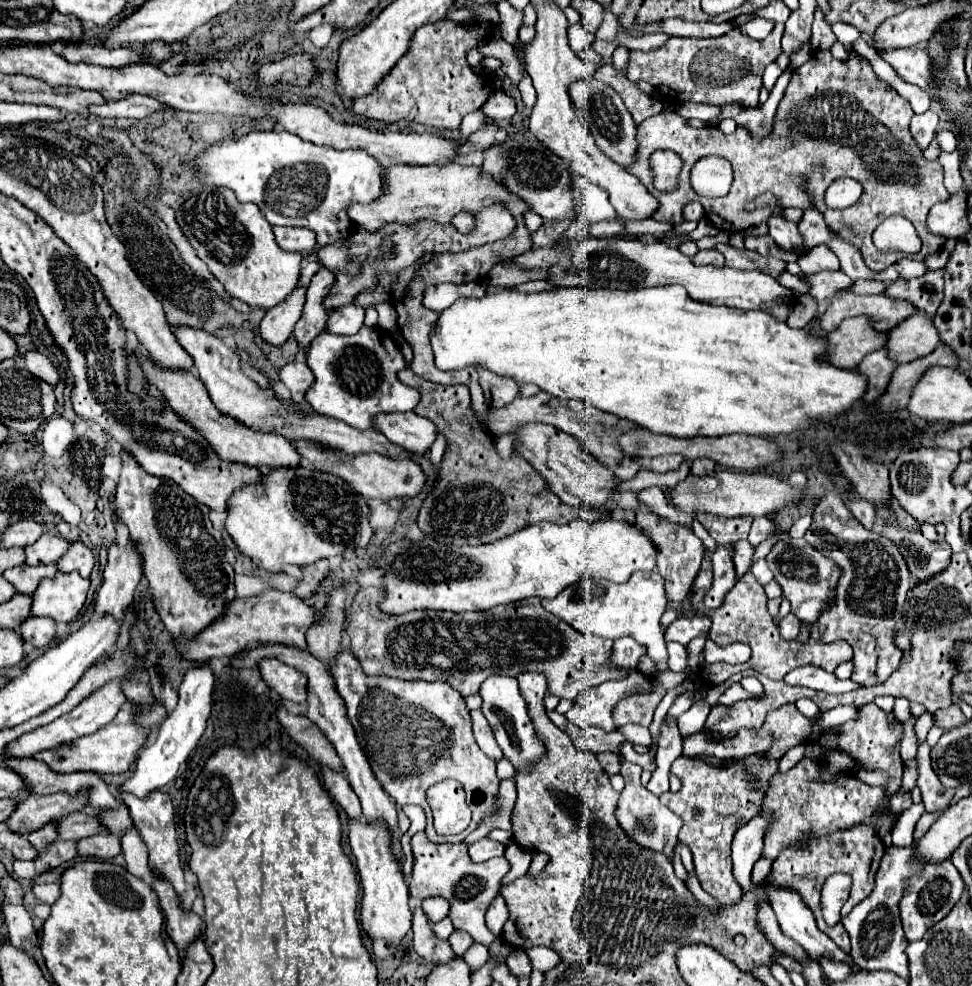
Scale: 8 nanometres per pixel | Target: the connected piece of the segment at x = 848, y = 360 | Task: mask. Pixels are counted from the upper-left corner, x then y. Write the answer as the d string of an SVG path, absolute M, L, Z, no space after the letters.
M868 316L848 318L828 334L830 360L844 370L854 370L866 354L886 348L886 342L888 334L876 330Z

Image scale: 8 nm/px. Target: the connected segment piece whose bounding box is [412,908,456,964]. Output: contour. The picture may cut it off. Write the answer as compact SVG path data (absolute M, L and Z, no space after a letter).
M422 908L414 910L412 918L412 932L414 932L414 950L420 954L428 964L444 964L452 960L456 954L452 952L448 940L440 940L432 928L430 922L424 914Z

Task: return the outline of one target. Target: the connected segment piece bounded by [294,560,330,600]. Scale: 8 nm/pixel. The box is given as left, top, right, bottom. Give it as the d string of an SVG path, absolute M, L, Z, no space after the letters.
M324 560L324 562L318 562L318 564L308 564L308 566L302 566L302 578L298 582L298 586L294 588L294 594L302 600L310 600L318 582L326 576L328 572L328 566L330 562Z

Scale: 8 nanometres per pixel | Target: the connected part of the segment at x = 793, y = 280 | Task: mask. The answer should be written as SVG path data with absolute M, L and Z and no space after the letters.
M784 271L780 275L778 282L787 288L798 291L801 295L808 293L808 285L788 271Z

